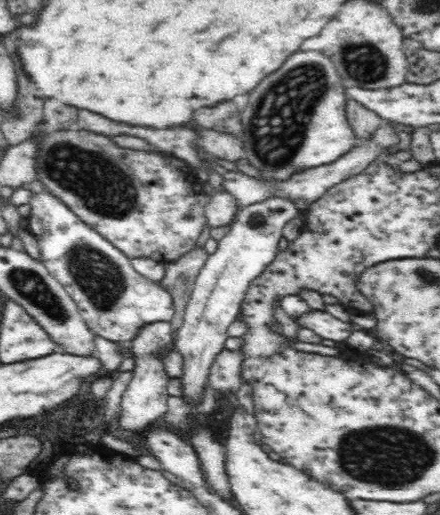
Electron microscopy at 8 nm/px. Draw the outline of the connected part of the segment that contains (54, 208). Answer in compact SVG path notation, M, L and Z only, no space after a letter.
M50 191L37 194L31 206L33 216L29 218L29 230L39 242L44 267L65 287L94 334L129 344L143 326L170 322L175 314L174 299L170 293L165 287L135 272L130 258L106 237L83 223Z

